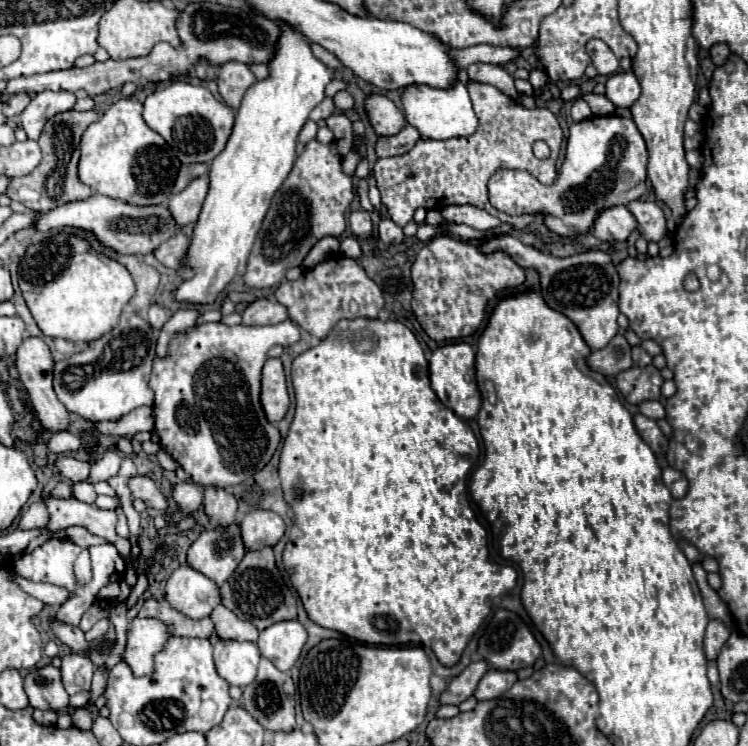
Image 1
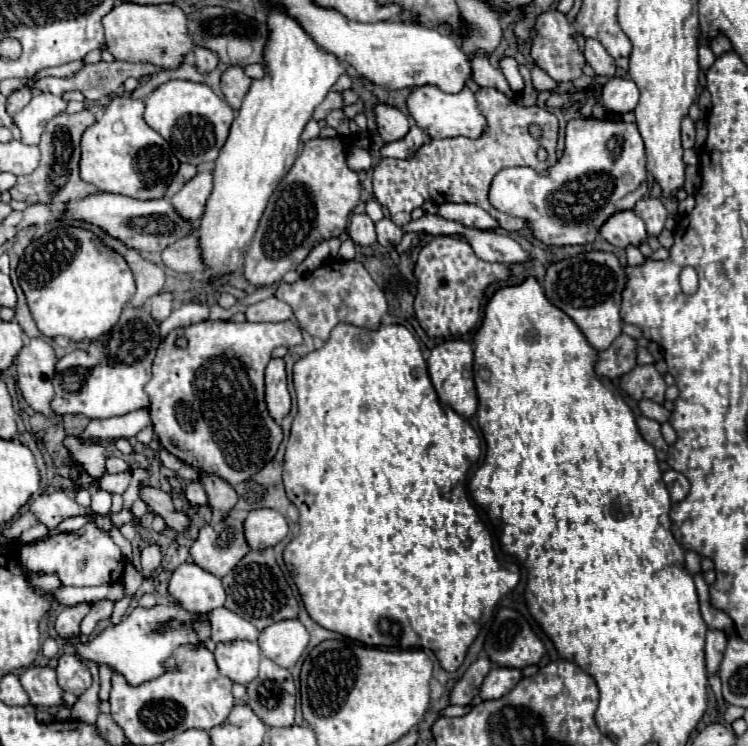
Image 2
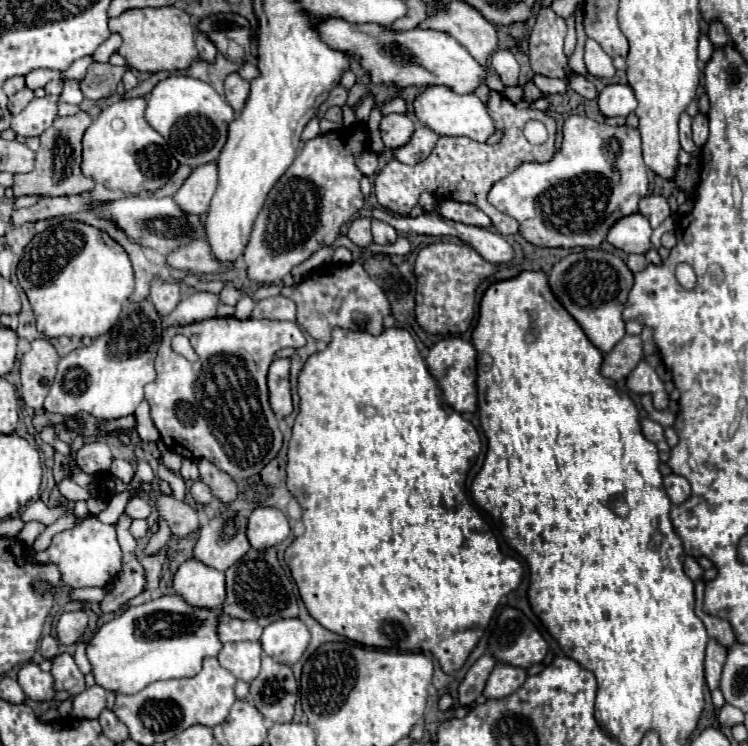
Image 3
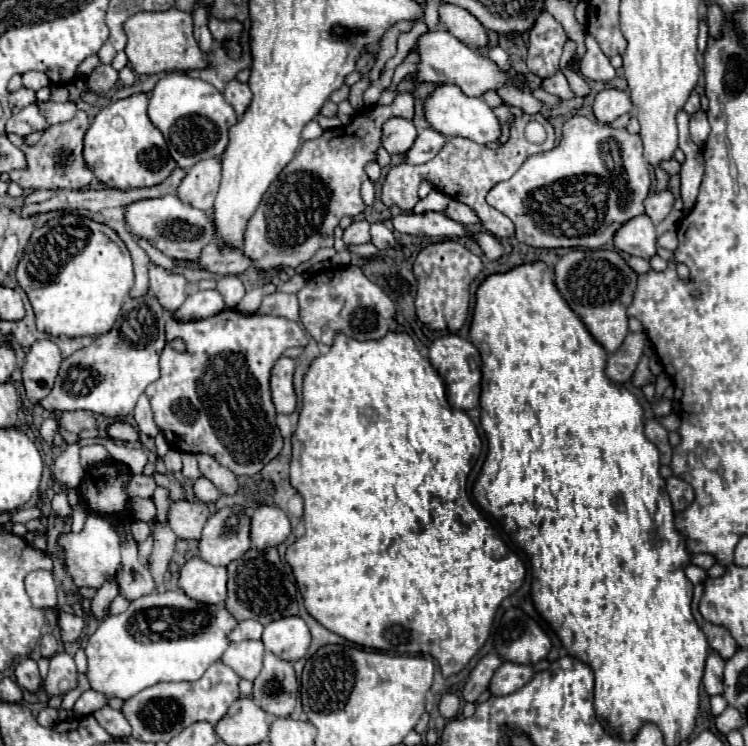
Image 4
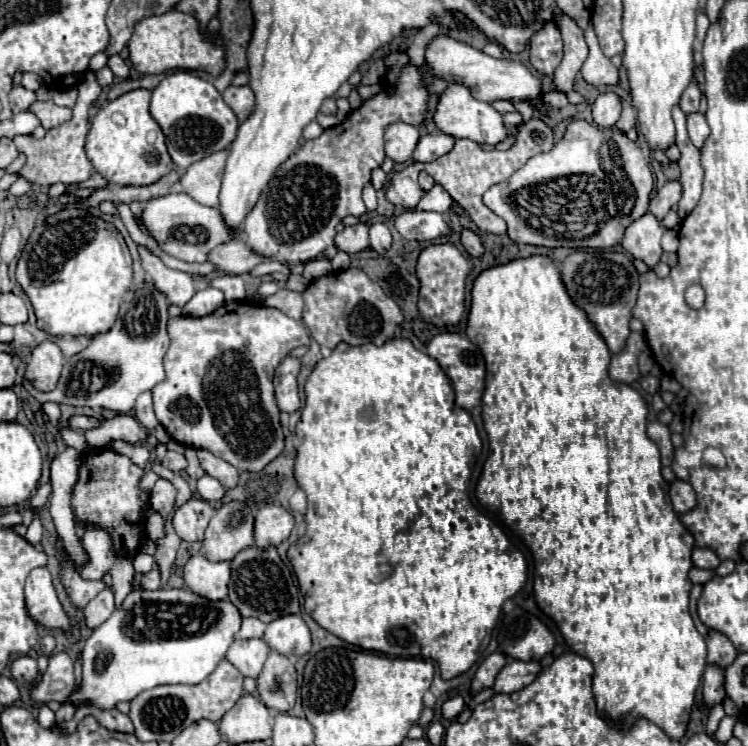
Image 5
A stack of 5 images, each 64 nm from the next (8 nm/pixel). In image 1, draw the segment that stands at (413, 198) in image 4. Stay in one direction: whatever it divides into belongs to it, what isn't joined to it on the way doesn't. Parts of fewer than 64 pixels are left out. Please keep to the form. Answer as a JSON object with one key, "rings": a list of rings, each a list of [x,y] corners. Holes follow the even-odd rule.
{"rings":[[[470,80],[466,88],[474,104],[474,112],[478,116],[478,128],[472,136],[448,138],[448,140],[420,138],[410,152],[392,158],[378,158],[374,164],[374,176],[378,182],[378,190],[382,194],[382,204],[388,208],[390,218],[398,226],[406,226],[418,208],[442,210],[454,204],[472,204],[478,208],[486,208],[486,212],[498,216],[502,222],[508,222],[514,228],[524,228],[538,218],[538,214],[510,216],[498,212],[488,202],[486,184],[488,178],[500,168],[526,170],[538,182],[546,186],[554,184],[556,160],[564,138],[556,116],[548,108],[528,110],[490,84],[480,84]],[[536,140],[544,140],[550,146],[550,156],[546,160],[538,160],[534,156],[532,144]]]}

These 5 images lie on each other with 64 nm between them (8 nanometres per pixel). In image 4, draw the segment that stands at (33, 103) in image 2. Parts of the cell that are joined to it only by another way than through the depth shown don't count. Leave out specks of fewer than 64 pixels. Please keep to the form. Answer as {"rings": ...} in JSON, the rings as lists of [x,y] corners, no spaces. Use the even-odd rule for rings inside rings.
{"rings":[[[30,104],[26,108],[22,108],[18,114],[14,114],[8,124],[6,124],[6,132],[14,132],[14,134],[32,134],[36,130],[44,130],[48,126],[46,116],[40,112],[38,104]]]}

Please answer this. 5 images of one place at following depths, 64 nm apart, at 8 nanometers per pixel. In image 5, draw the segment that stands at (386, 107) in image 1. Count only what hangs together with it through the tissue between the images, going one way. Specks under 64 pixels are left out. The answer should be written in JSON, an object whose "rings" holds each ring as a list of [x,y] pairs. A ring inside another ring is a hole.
{"rings":[[[392,122],[386,132],[386,156],[390,156],[394,162],[406,162],[412,158],[412,152],[418,144],[420,132],[416,126],[406,122]]]}

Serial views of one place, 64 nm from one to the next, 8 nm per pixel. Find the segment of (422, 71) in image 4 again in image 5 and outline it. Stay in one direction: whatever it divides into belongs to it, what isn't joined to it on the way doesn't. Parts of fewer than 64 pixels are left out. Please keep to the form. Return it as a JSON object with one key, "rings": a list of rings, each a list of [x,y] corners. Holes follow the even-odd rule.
{"rings":[[[438,34],[432,38],[432,42],[426,46],[426,66],[430,72],[446,80],[450,84],[462,84],[470,88],[470,94],[476,100],[492,102],[492,100],[510,100],[510,102],[520,102],[520,100],[530,100],[530,102],[540,102],[540,80],[522,64],[512,62],[512,60],[496,60],[480,50],[474,50],[472,46],[454,40],[448,34]]]}

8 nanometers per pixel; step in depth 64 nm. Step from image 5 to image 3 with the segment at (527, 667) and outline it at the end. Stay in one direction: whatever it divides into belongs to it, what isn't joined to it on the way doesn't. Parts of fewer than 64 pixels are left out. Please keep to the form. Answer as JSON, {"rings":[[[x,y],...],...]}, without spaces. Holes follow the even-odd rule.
{"rings":[[[496,664],[494,672],[486,680],[486,688],[482,694],[486,698],[504,698],[512,694],[516,688],[520,688],[524,680],[526,680],[524,668],[516,668],[510,664]]]}

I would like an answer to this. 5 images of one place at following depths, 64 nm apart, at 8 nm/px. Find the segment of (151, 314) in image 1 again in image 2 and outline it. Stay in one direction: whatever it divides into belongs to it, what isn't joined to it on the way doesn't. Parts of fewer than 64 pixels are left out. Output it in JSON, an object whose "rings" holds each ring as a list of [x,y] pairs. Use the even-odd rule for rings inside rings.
{"rings":[[[156,294],[150,298],[150,312],[154,320],[162,322],[172,312],[172,296],[170,294]]]}

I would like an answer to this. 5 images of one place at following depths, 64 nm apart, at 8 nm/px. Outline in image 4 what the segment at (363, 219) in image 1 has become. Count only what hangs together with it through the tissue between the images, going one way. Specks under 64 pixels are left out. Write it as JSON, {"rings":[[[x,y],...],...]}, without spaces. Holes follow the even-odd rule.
{"rings":[[[354,220],[344,230],[344,242],[346,244],[366,244],[366,242],[370,242],[370,224],[366,220]]]}

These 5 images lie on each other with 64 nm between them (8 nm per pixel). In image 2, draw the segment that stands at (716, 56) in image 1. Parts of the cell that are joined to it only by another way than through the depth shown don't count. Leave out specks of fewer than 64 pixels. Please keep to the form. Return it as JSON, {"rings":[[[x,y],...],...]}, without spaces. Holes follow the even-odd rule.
{"rings":[[[716,36],[712,42],[710,42],[710,48],[714,52],[714,56],[722,56],[724,52],[730,52],[732,50],[732,44],[726,36]]]}

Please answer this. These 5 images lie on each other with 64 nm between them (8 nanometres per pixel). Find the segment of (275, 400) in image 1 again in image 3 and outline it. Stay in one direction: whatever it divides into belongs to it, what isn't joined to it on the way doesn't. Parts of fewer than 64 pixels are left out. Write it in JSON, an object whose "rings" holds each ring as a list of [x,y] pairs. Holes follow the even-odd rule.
{"rings":[[[276,358],[268,370],[268,392],[270,392],[270,406],[276,418],[286,418],[292,412],[292,394],[290,394],[290,380],[288,380],[290,360]]]}

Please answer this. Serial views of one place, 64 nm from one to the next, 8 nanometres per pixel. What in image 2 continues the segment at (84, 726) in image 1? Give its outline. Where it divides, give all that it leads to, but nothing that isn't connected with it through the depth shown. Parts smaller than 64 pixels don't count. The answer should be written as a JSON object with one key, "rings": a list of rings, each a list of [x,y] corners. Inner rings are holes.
{"rings":[[[81,658],[82,662],[88,666],[93,678],[92,686],[78,698],[78,702],[72,706],[72,718],[78,722],[94,724],[98,716],[98,690],[100,690],[99,668],[97,664]]]}

